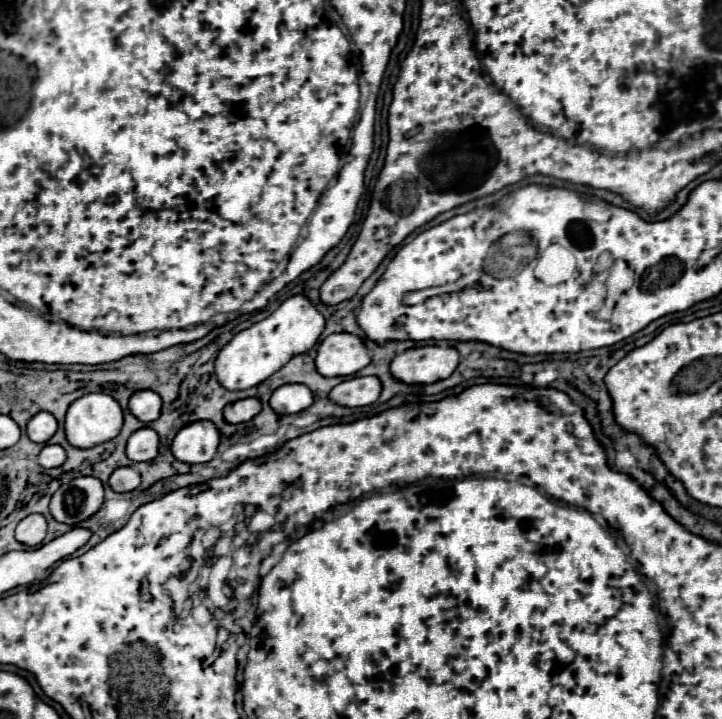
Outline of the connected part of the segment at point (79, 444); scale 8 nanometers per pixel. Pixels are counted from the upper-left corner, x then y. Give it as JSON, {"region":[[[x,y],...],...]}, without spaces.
{"region":[[[86,394],[66,412],[66,438],[76,448],[92,448],[118,436],[122,408],[108,394]]]}

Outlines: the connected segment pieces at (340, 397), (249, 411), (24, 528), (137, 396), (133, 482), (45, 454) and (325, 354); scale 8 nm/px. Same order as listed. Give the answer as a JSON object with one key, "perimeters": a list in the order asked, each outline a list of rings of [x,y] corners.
{"perimeters":[[[[362,376],[362,378],[344,380],[342,384],[338,384],[330,392],[330,398],[336,404],[354,408],[354,406],[366,406],[376,402],[380,396],[380,390],[382,390],[382,384],[376,376]]],[[[244,398],[244,400],[236,400],[232,404],[228,404],[224,408],[224,420],[230,424],[240,424],[240,422],[248,422],[250,418],[254,418],[258,412],[262,410],[260,398]]],[[[30,514],[16,526],[16,540],[26,546],[38,546],[46,536],[46,520],[42,514]]],[[[138,390],[132,394],[130,404],[128,404],[130,412],[142,420],[142,422],[152,422],[160,416],[160,408],[162,408],[162,400],[156,392],[152,390]]],[[[120,466],[112,472],[108,484],[114,492],[132,492],[140,486],[140,474],[132,466]]],[[[44,444],[42,452],[38,454],[36,462],[42,466],[42,468],[56,468],[56,466],[62,466],[66,460],[66,452],[62,446],[58,444]]],[[[350,332],[326,336],[316,354],[316,370],[322,376],[350,376],[370,364],[364,340]]]]}

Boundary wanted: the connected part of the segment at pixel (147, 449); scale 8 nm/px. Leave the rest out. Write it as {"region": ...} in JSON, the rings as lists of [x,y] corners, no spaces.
{"region":[[[146,426],[146,428],[136,430],[130,436],[126,454],[132,462],[146,462],[146,460],[154,460],[158,456],[158,448],[160,448],[160,436],[156,434],[156,430]]]}

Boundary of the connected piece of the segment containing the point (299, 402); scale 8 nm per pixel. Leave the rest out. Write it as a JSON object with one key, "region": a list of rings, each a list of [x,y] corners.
{"region":[[[284,384],[272,392],[270,406],[276,414],[298,414],[312,404],[312,390],[304,384]]]}

